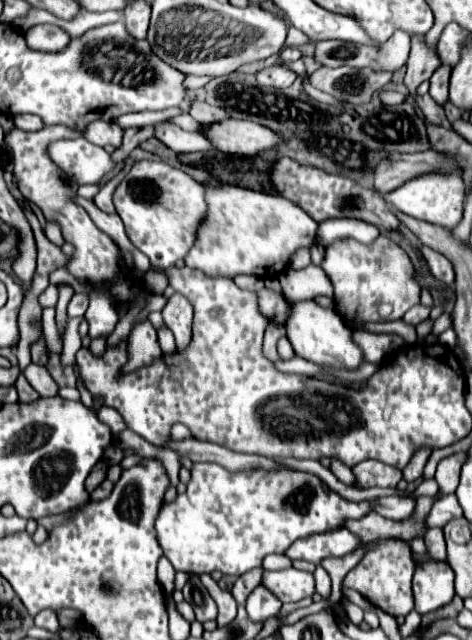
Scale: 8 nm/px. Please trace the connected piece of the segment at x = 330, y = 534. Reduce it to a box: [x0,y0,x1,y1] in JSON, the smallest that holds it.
[286,526,362,566]

